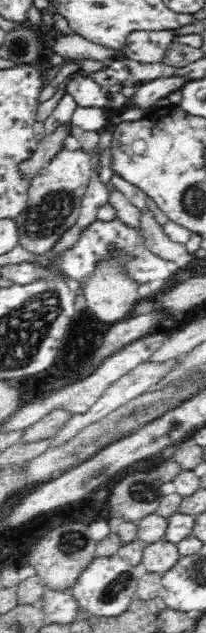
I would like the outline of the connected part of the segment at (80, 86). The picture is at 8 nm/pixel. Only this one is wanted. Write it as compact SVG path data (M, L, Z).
M70 76L70 78L72 80L67 82L64 91L73 95L78 106L105 108L110 105L110 94L107 90L103 91L103 86L99 83L83 76Z

